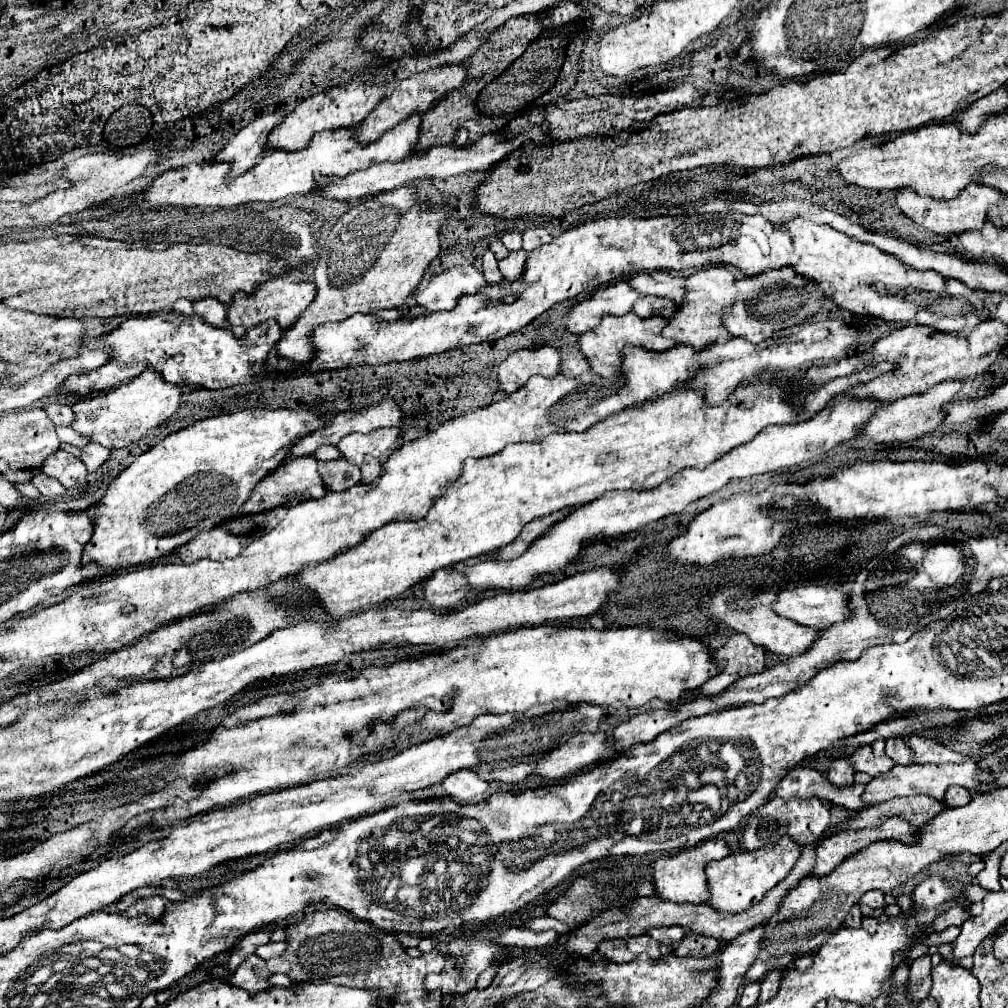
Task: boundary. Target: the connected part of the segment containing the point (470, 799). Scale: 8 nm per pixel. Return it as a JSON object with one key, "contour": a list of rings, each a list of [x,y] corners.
{"contour":[[[462,769],[458,773],[452,773],[442,781],[442,787],[450,797],[454,797],[458,803],[478,803],[482,801],[488,783],[480,779],[474,771]]]}

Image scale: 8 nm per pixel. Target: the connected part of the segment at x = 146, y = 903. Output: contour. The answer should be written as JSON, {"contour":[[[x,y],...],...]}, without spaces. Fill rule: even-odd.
{"contour":[[[160,895],[146,897],[146,899],[140,899],[138,903],[134,903],[132,907],[128,907],[124,915],[126,915],[126,917],[134,917],[134,915],[138,915],[138,913],[148,913],[148,915],[152,915],[152,917],[156,919],[156,917],[162,917],[164,905],[166,905],[166,899],[160,897]]]}

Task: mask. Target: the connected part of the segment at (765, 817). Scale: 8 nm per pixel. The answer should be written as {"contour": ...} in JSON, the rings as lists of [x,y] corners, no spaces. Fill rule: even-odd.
{"contour":[[[774,797],[766,805],[762,805],[762,809],[758,809],[758,813],[754,813],[748,819],[748,825],[746,825],[746,831],[742,837],[742,847],[748,851],[754,851],[764,845],[774,845],[786,833],[790,833],[790,835],[796,833],[796,841],[800,845],[806,845],[806,843],[812,843],[816,837],[820,837],[828,829],[828,825],[830,825],[830,811],[822,803],[822,799],[818,799],[818,797],[810,797],[810,799]]]}

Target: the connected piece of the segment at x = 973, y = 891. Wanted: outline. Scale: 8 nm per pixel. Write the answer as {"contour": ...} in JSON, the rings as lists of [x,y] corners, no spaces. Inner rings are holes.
{"contour":[[[976,883],[968,885],[968,889],[966,889],[966,899],[968,899],[970,903],[982,901],[986,895],[988,895],[988,891],[986,891],[986,889],[982,889],[982,887],[980,887],[980,885],[976,885]]]}

